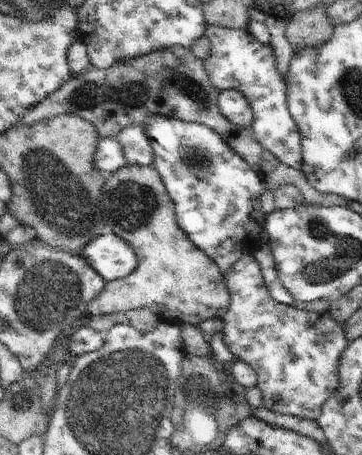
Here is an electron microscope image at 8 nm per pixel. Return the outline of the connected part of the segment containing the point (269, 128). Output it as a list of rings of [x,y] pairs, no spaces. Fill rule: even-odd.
[[[207,25],[205,36],[211,42],[211,54],[204,61],[205,72],[209,74],[211,84],[223,90],[239,90],[245,94],[253,108],[253,132],[261,146],[271,151],[277,160],[301,170],[303,152],[301,137],[296,122],[287,108],[286,78],[279,74],[272,46],[261,44],[255,36],[243,29],[228,29]]]

